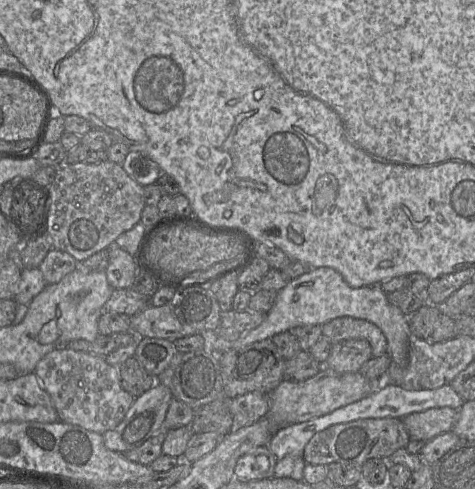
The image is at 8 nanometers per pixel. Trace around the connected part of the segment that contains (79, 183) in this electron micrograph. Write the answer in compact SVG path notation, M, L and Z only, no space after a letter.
M110 160L59 165L48 190L47 232L52 249L69 253L77 262L113 245L122 233L141 221L146 206L144 187L128 175L122 164Z

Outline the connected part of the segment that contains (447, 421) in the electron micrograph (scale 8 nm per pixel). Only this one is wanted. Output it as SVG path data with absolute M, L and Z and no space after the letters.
M450 407L431 408L415 412L402 418L410 439L429 441L434 437L452 431L458 410Z

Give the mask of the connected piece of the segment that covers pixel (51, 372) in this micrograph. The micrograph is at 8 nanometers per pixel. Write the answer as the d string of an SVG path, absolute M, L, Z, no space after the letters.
M55 349L37 363L34 373L50 395L59 421L99 434L114 429L135 399L121 385L119 366L112 366L105 357L87 352Z

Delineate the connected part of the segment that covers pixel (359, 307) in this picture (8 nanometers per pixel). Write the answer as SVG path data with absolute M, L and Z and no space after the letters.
M331 267L311 269L309 272L290 280L278 292L273 307L259 326L243 333L235 340L227 340L214 333L210 336L210 350L220 354L230 349L272 338L275 334L291 330L297 326L323 325L337 317L367 320L380 328L387 340L387 354L392 359L386 371L384 382L399 383L408 364L408 343L411 337L409 317L388 301L387 294L380 285L352 288L345 282L341 274Z

